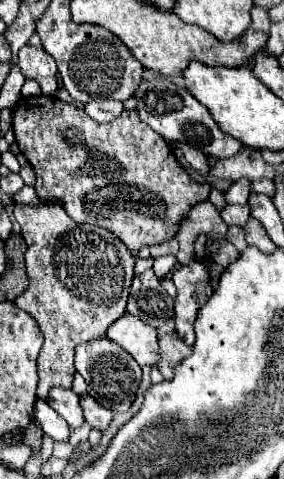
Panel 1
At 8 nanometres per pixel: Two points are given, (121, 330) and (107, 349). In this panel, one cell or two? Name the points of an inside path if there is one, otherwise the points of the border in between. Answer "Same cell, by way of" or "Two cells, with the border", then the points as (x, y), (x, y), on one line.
Two cells, with the border (106, 335), (108, 339), (113, 340), (113, 342), (119, 344), (121, 348), (124, 348), (131, 354), (142, 366)

